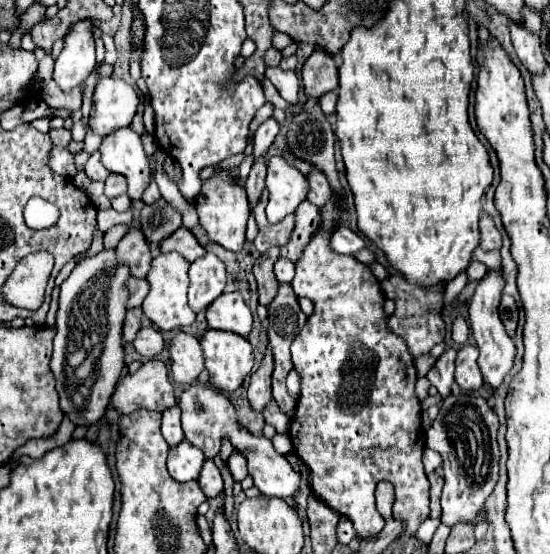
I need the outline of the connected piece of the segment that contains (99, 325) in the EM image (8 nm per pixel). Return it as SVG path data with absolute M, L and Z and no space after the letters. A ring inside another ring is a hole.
M102 249L92 257L84 257L60 285L50 367L56 377L60 407L76 425L92 425L104 415L116 381L126 365L122 329L126 303L130 299L126 287L128 279L130 267L118 263L114 249Z

